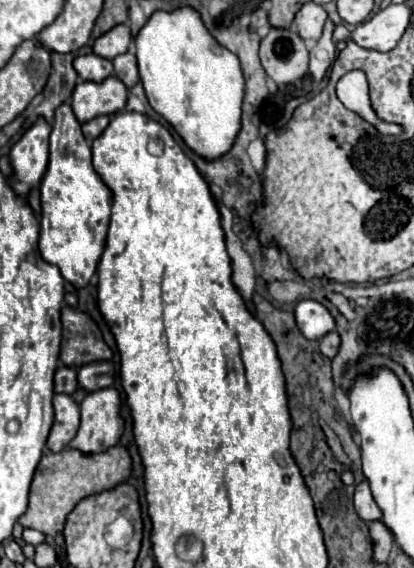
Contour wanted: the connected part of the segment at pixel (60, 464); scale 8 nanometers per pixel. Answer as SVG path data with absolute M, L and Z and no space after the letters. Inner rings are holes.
M114 445L108 451L84 455L76 449L66 447L62 453L46 451L42 461L36 467L32 485L30 485L30 505L28 511L20 517L24 527L42 531L44 535L62 533L68 513L88 495L106 491L128 479L132 471L132 457L124 445Z

